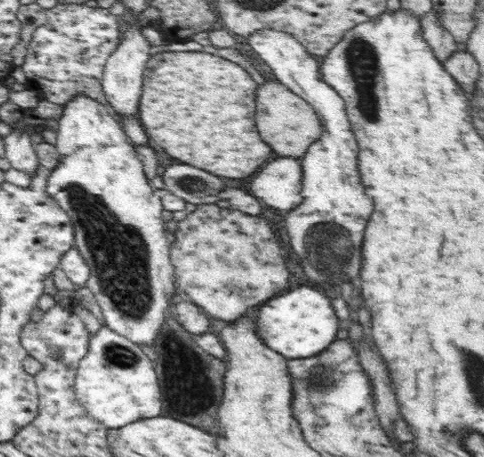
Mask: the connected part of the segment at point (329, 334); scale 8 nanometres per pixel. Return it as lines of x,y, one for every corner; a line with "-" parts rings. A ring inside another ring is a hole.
300,286
278,298
268,300
266,304
260,306
256,318
258,318
256,332
262,337
262,341
287,359
305,359
325,352
336,340
338,330
343,325
335,313
331,298
323,291
319,292
308,286

